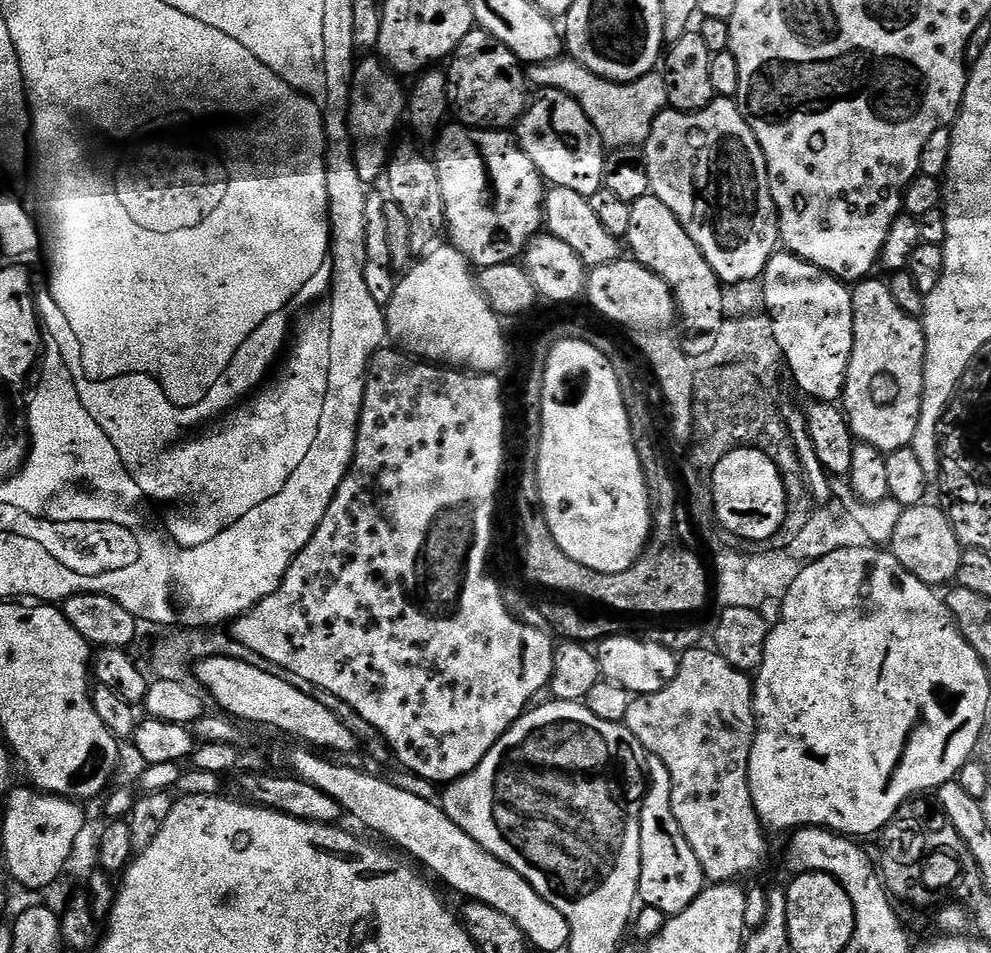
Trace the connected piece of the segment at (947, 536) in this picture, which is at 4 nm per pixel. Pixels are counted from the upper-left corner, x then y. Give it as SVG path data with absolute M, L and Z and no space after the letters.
M925 502L903 509L890 543L890 551L907 572L914 574L914 578L926 585L937 586L955 581L962 549L945 509L940 506L935 508L931 502Z

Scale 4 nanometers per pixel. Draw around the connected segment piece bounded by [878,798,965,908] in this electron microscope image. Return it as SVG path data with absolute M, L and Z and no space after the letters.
M913 798L906 801L896 811L892 821L878 833L878 841L880 840L878 868L889 893L897 901L909 900L920 908L928 908L936 900L935 890L928 888L927 882L924 881L924 855L927 852L965 851L962 838L958 830L954 830L950 818L940 809L939 803L929 800Z

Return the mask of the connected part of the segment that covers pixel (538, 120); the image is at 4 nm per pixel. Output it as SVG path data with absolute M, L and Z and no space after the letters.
M543 89L529 103L514 128L514 136L526 156L534 162L551 187L574 190L589 197L604 186L606 147L585 110L570 94L560 89Z

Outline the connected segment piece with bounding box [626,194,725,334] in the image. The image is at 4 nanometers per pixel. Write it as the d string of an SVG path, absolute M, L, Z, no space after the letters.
M651 194L638 198L630 210L630 230L626 237L626 248L642 266L658 274L667 282L676 299L679 319L685 320L696 332L719 332L724 321L722 302L725 285L714 274L710 262L698 250L694 238L686 234L682 222L674 218L674 210Z

